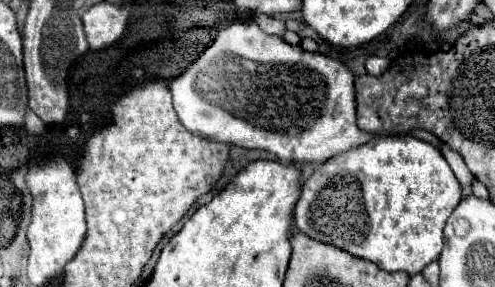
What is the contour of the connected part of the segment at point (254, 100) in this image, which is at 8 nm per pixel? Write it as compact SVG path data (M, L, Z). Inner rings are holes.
M234 22L220 30L212 46L208 46L208 50L202 52L202 56L198 56L182 76L170 82L170 90L174 96L174 110L190 132L214 142L268 150L276 154L280 162L290 162L294 166L322 164L324 160L366 144L372 138L396 135L368 134L356 126L354 74L350 66L336 58L306 52L300 46L290 46L280 36L262 32L256 22ZM238 58L270 64L276 72L238 72Z

